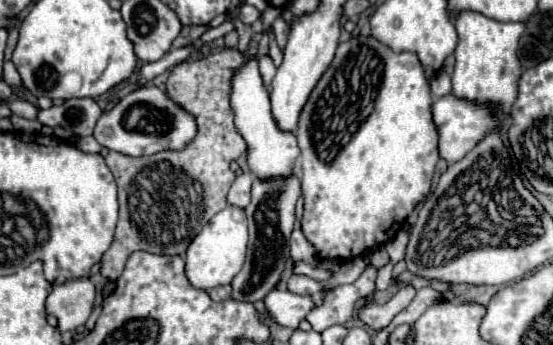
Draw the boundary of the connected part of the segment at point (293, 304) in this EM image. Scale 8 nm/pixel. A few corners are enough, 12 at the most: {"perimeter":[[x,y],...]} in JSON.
{"perimeter":[[272,289],[268,317],[296,329],[314,307],[312,297]]}

